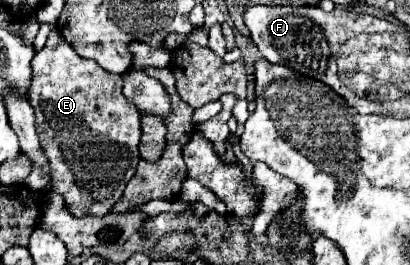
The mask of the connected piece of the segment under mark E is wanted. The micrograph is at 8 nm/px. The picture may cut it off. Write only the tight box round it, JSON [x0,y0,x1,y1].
[28,30,140,216]

